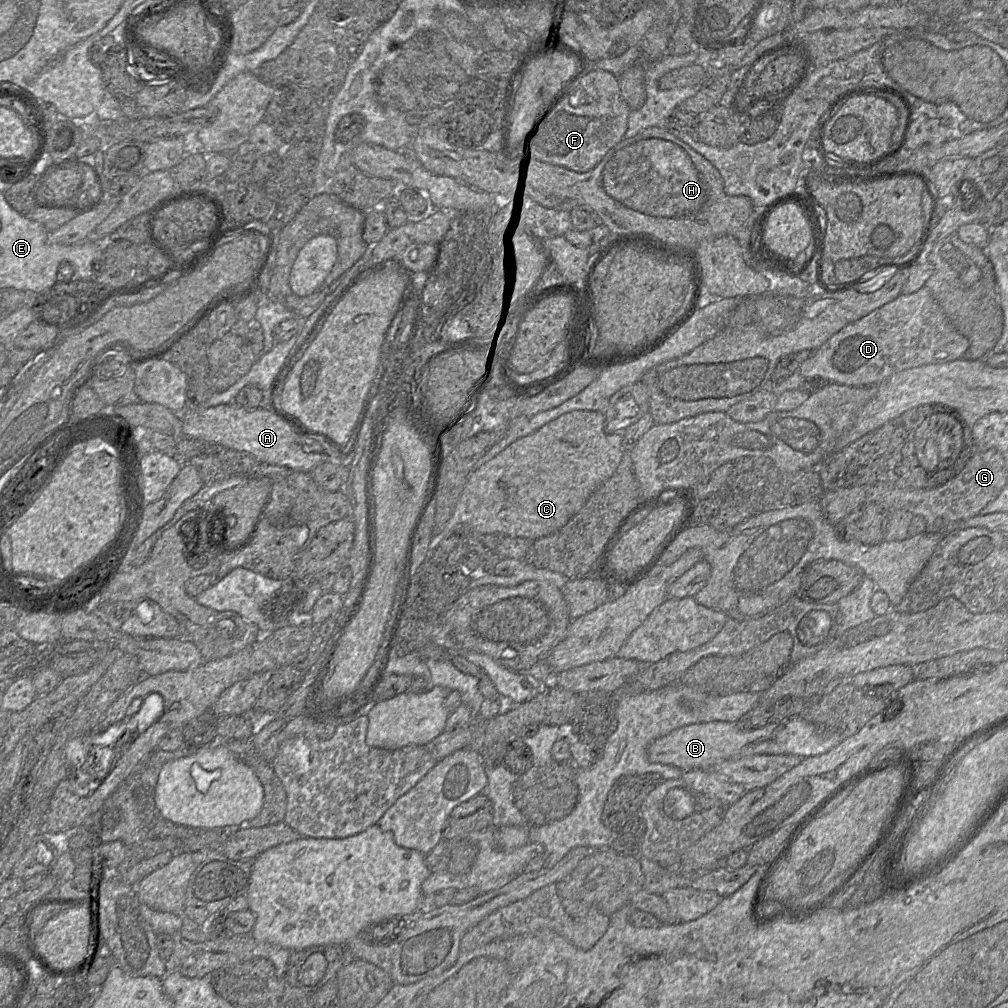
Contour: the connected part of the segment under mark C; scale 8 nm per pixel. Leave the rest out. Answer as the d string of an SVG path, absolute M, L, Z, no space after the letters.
M575 410L563 414L535 432L518 439L470 474L451 518L434 537L434 548L452 534L463 535L467 543L472 532L531 540L551 535L565 526L596 489L614 474L621 460L622 434L606 432L603 413Z

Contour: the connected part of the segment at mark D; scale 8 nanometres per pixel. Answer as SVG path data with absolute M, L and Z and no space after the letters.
M924 286L912 294L901 293L893 301L843 327L814 351L799 366L798 371L805 378L822 378L829 383L848 386L877 385L889 376L908 368L963 358L968 347L968 338L959 333L931 292Z

